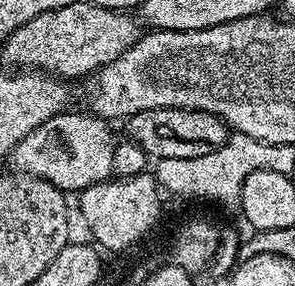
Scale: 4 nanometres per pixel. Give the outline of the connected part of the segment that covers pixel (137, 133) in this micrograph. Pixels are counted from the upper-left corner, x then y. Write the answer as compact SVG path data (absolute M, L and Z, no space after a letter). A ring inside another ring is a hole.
M175 107L148 109L129 116L129 123L129 138L138 143L146 151L147 156L154 161L200 157L204 153L215 151L217 147L223 147L228 138L226 122L217 119L212 113L203 111L189 111Z

